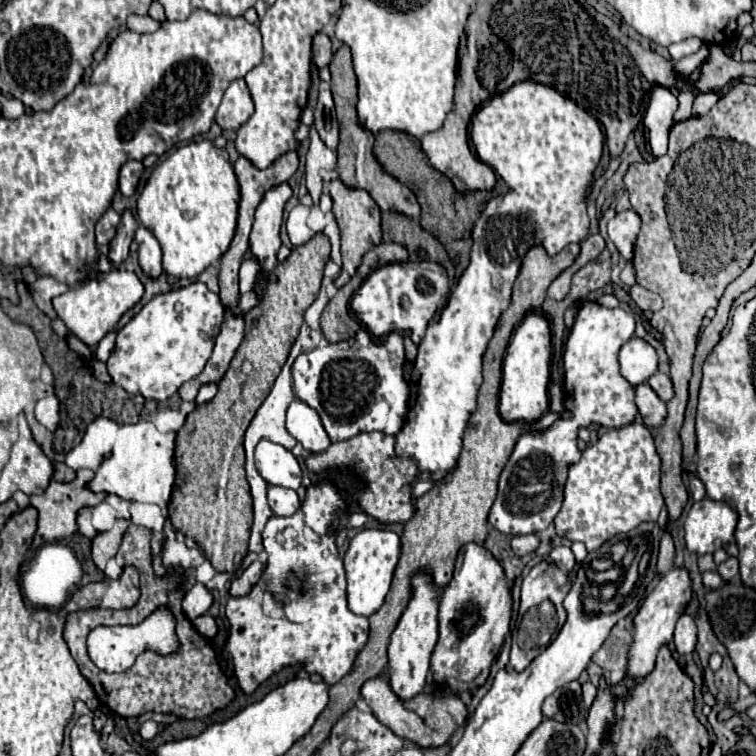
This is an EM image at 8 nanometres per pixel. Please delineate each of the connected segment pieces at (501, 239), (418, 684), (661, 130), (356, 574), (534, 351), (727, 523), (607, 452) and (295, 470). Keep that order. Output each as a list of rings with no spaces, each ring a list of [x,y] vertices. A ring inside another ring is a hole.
[[[522,81],[484,103],[472,117],[472,145],[482,163],[490,165],[508,185],[508,193],[492,197],[478,217],[472,231],[472,253],[470,263],[450,293],[446,307],[442,309],[440,321],[432,323],[426,337],[418,345],[418,357],[414,363],[414,381],[410,387],[408,417],[398,433],[396,453],[412,455],[418,461],[418,469],[430,471],[434,479],[442,479],[444,473],[454,467],[458,451],[462,447],[462,433],[470,415],[476,411],[476,395],[482,385],[482,357],[494,335],[494,327],[500,315],[512,301],[512,287],[522,269],[526,251],[534,245],[544,247],[552,257],[558,255],[566,245],[582,241],[590,231],[588,197],[586,191],[594,183],[594,171],[602,157],[604,137],[598,121],[580,109],[574,101],[566,99],[552,87],[534,81]]]
[[[416,575],[412,579],[412,585],[412,599],[402,613],[388,645],[388,681],[400,699],[412,699],[424,691],[430,669],[430,655],[438,641],[438,587],[432,585],[432,579],[428,575]]]
[[[656,87],[652,91],[644,125],[650,133],[650,147],[654,155],[664,155],[668,149],[668,131],[674,125],[672,115],[676,107],[678,107],[678,99],[670,89]]]
[[[364,529],[350,541],[350,547],[344,555],[350,611],[362,617],[370,617],[382,607],[392,583],[394,567],[400,559],[400,551],[402,551],[400,535],[388,529]]]
[[[532,311],[516,327],[502,365],[500,403],[526,403],[526,405],[516,405],[514,421],[532,423],[540,419],[544,411],[548,411],[546,403],[548,403],[548,383],[550,383],[550,353],[552,353],[550,323],[542,313]]]
[[[704,497],[696,501],[684,523],[684,539],[688,551],[698,555],[714,553],[716,549],[734,541],[738,525],[738,511],[722,501]]]
[[[630,423],[620,429],[610,429],[594,445],[582,451],[582,459],[576,465],[570,465],[564,487],[564,503],[554,519],[556,533],[570,541],[582,541],[588,551],[596,551],[610,537],[626,533],[642,521],[656,521],[664,507],[664,497],[660,493],[660,465],[662,461],[656,453],[654,439],[644,425]]]
[[[262,441],[258,443],[254,457],[258,473],[266,479],[266,483],[294,491],[302,485],[302,469],[298,459],[286,447]]]

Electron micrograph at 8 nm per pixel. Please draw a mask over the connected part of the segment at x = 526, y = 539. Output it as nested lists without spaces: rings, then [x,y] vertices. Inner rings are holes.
[[[518,535],[518,537],[512,537],[512,541],[510,541],[510,547],[512,547],[514,555],[518,555],[518,557],[524,557],[524,555],[536,551],[538,545],[540,545],[540,539],[536,535]]]

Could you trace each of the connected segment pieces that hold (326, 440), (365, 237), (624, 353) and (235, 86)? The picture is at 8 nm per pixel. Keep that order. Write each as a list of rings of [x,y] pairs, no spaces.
[[[294,399],[288,405],[286,429],[298,443],[304,445],[308,453],[324,451],[332,443],[330,437],[326,435],[326,429],[322,427],[318,411],[314,411],[314,407],[306,405],[300,399]]]
[[[334,179],[334,181],[328,183],[328,193],[330,193],[332,201],[334,201],[334,217],[338,221],[340,237],[342,237],[342,271],[340,271],[338,279],[334,281],[334,285],[342,287],[356,273],[356,269],[358,269],[358,265],[362,261],[362,255],[382,241],[380,209],[376,205],[376,201],[370,197],[368,191],[346,187],[340,179]]]
[[[638,337],[626,341],[618,357],[620,357],[620,373],[634,387],[646,383],[658,371],[658,355],[654,347]]]
[[[236,79],[224,93],[224,99],[216,111],[216,123],[222,129],[236,131],[242,123],[250,119],[254,113],[254,103],[244,79]]]

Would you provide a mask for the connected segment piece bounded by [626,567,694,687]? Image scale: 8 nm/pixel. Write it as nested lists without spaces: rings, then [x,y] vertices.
[[[674,567],[660,579],[660,583],[654,587],[654,591],[644,599],[642,607],[638,609],[638,615],[634,617],[636,635],[634,635],[634,643],[632,643],[632,649],[630,649],[630,661],[628,661],[628,671],[626,671],[626,687],[630,687],[636,677],[640,679],[642,675],[648,675],[652,671],[660,645],[672,641],[676,621],[684,613],[686,605],[690,603],[692,593],[694,591],[692,591],[690,571],[686,567]]]

